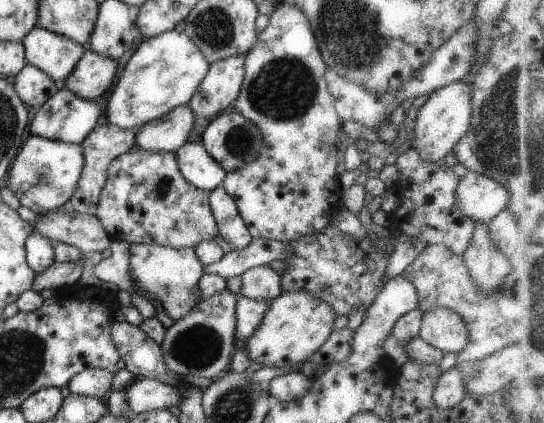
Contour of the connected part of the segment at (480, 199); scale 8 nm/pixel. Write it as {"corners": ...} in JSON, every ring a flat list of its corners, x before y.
{"corners":[[468,171,454,191,455,207,474,223,487,225,506,207,508,191,495,180]]}

